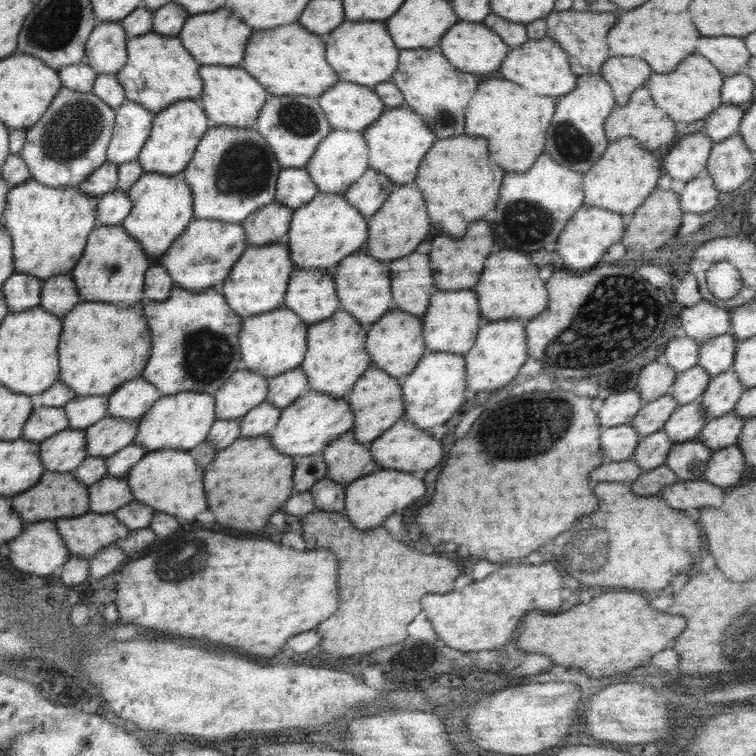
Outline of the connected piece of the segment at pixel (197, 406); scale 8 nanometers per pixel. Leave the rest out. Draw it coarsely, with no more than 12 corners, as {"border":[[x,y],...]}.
{"border":[[162,395],[132,444],[190,451],[207,440],[214,395]]}

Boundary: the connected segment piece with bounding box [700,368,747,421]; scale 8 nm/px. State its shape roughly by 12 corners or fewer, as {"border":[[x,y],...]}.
{"border":[[734,369],[711,377],[707,420],[733,412],[746,389]]}

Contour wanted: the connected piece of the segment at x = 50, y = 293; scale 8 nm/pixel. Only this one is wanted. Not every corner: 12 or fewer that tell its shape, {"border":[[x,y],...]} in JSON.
{"border":[[70,274],[44,280],[39,306],[64,318],[80,303]]}

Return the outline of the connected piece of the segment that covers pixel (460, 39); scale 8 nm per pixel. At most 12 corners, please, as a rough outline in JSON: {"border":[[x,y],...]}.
{"border":[[460,20],[436,48],[473,75],[499,70],[509,46],[490,27]]}

